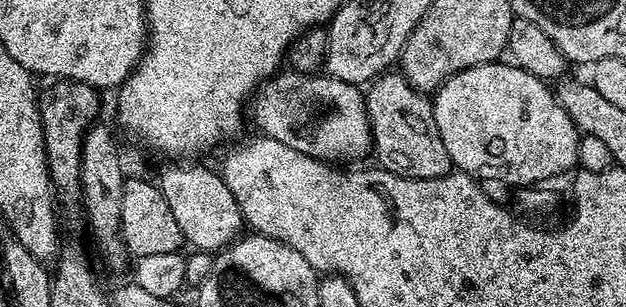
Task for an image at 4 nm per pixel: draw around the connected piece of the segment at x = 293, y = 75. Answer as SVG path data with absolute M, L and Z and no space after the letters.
M283 70L278 74L266 80L260 86L259 91L253 97L253 108L255 104L255 124L259 127L258 131L262 135L273 138L277 142L285 142L285 146L290 146L292 150L301 150L301 154L311 156L314 160L321 160L324 162L339 162L335 160L359 160L363 155L372 151L373 145L371 143L371 123L367 117L367 98L364 89L357 84L350 84L349 82L341 82L337 78L326 74L316 74L314 76L306 76L294 70Z

